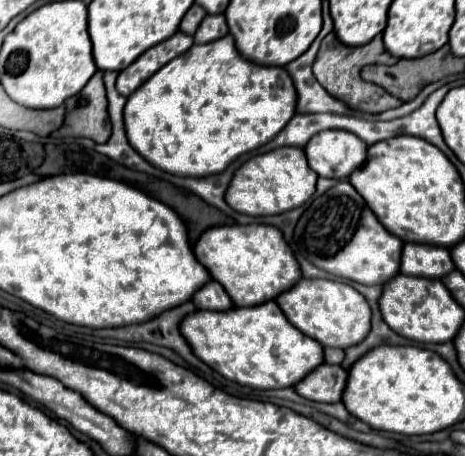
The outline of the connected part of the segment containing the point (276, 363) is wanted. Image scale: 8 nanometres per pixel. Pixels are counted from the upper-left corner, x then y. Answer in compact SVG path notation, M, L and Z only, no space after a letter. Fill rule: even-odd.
M273 301L229 311L195 311L181 321L181 333L201 361L225 379L251 389L293 387L323 361L323 347L293 329Z

